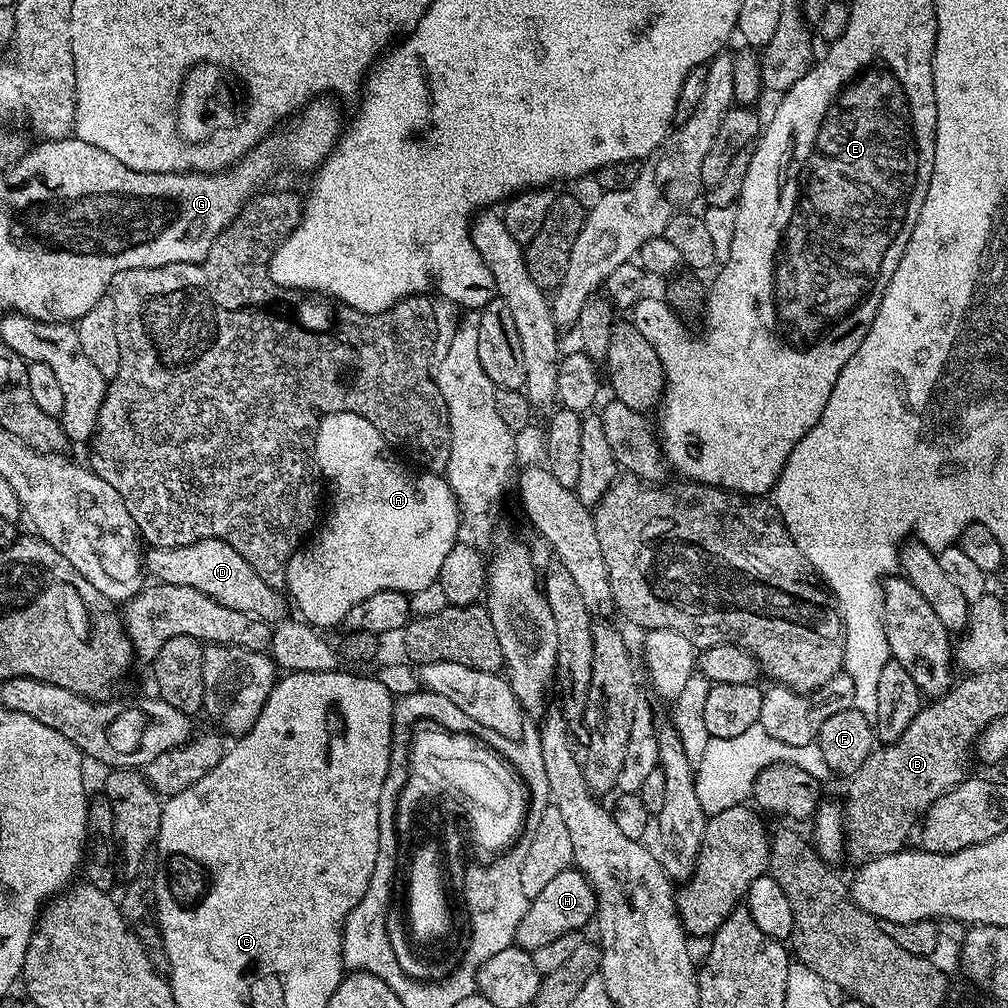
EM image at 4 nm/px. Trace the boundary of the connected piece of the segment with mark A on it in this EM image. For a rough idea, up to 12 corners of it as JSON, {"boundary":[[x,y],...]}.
{"boundary":[[358,414],[320,420],[332,487],[286,592],[317,630],[437,583],[458,542],[447,479]]}

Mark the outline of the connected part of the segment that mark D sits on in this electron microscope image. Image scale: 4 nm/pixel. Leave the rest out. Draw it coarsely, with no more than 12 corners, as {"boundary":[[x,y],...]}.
{"boundary":[[224,540],[149,547],[146,572],[275,626],[289,597]]}

